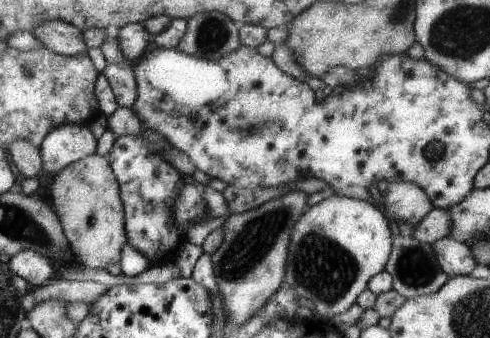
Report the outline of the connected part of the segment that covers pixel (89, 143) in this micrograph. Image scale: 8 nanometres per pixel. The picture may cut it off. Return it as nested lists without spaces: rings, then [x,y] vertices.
[[[65,123],[50,128],[42,138],[38,149],[41,155],[41,170],[38,176],[24,178],[20,184],[20,193],[27,196],[33,194],[41,185],[41,180],[53,176],[60,171],[65,165],[75,162],[81,157],[94,154],[96,139],[92,136],[88,124]]]

